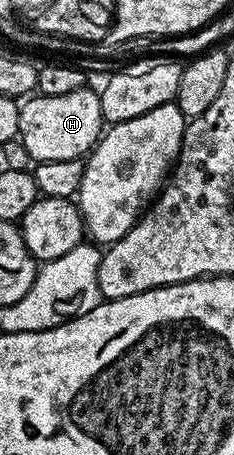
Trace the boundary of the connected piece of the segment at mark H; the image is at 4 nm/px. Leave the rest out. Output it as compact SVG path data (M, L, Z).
M87 86L80 90L72 90L72 94L56 94L44 96L31 95L23 99L20 104L20 126L18 127L18 140L22 148L31 156L31 161L60 162L61 160L77 160L85 157L98 143L103 131L102 98L93 87Z

